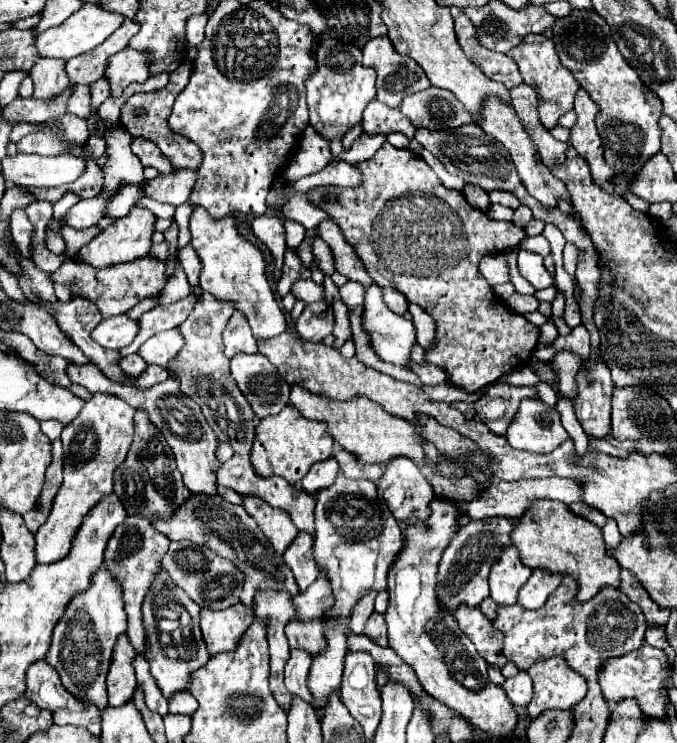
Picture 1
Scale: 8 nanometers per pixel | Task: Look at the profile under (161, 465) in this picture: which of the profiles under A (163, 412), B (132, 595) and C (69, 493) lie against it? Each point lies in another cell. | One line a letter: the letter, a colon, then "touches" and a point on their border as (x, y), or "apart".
A: touches (150, 421)
B: touches (141, 515)
C: touches (127, 451)

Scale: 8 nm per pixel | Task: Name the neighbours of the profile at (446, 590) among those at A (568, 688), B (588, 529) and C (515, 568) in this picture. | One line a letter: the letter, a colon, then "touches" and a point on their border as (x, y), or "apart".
A: apart
B: touches (512, 533)
C: touches (492, 567)

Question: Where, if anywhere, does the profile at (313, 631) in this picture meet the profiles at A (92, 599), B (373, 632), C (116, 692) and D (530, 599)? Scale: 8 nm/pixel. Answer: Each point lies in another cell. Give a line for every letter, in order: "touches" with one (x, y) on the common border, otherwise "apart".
A: apart
B: apart
C: apart
D: apart

